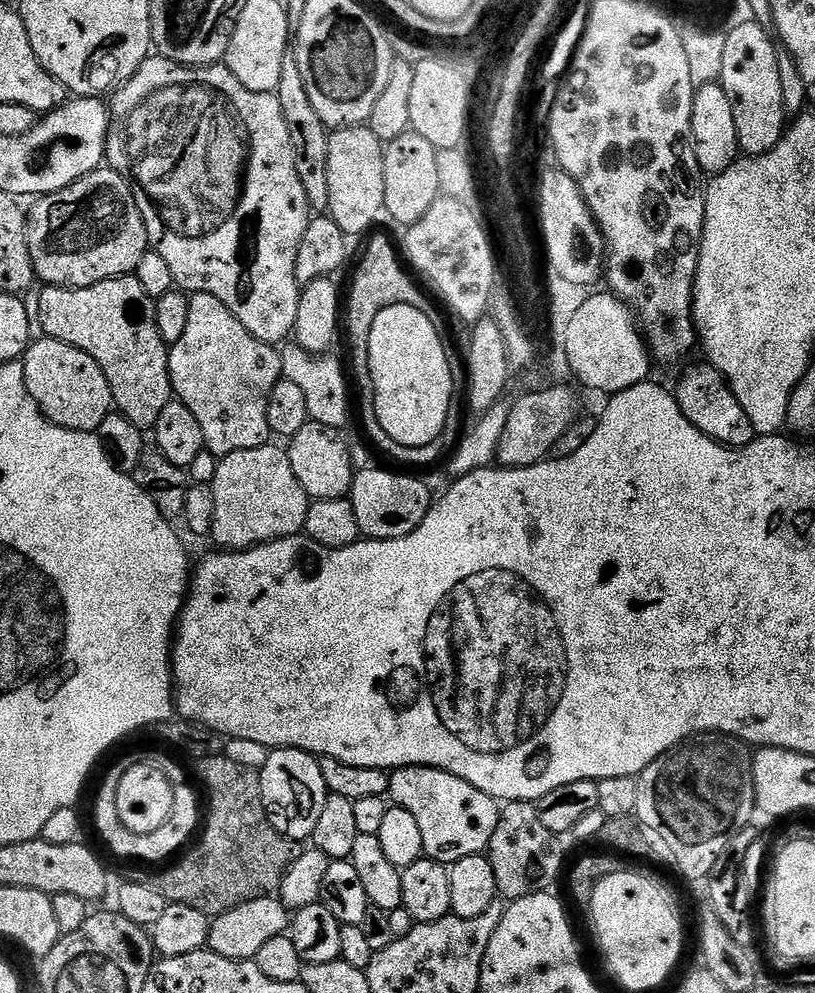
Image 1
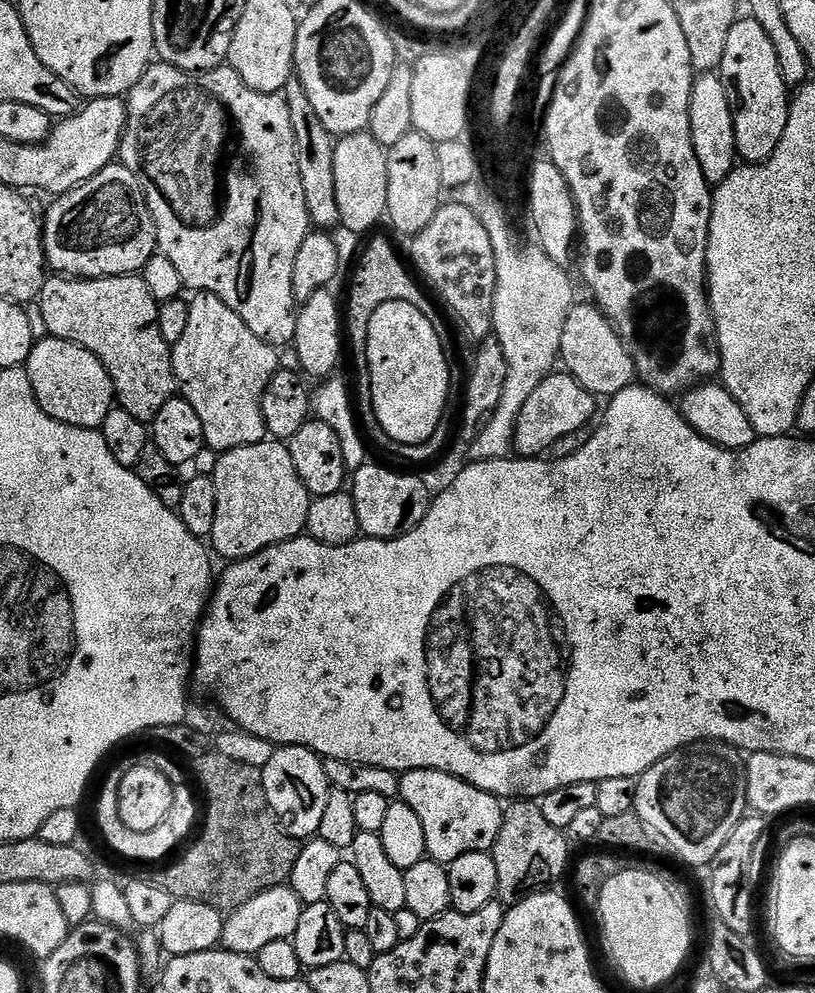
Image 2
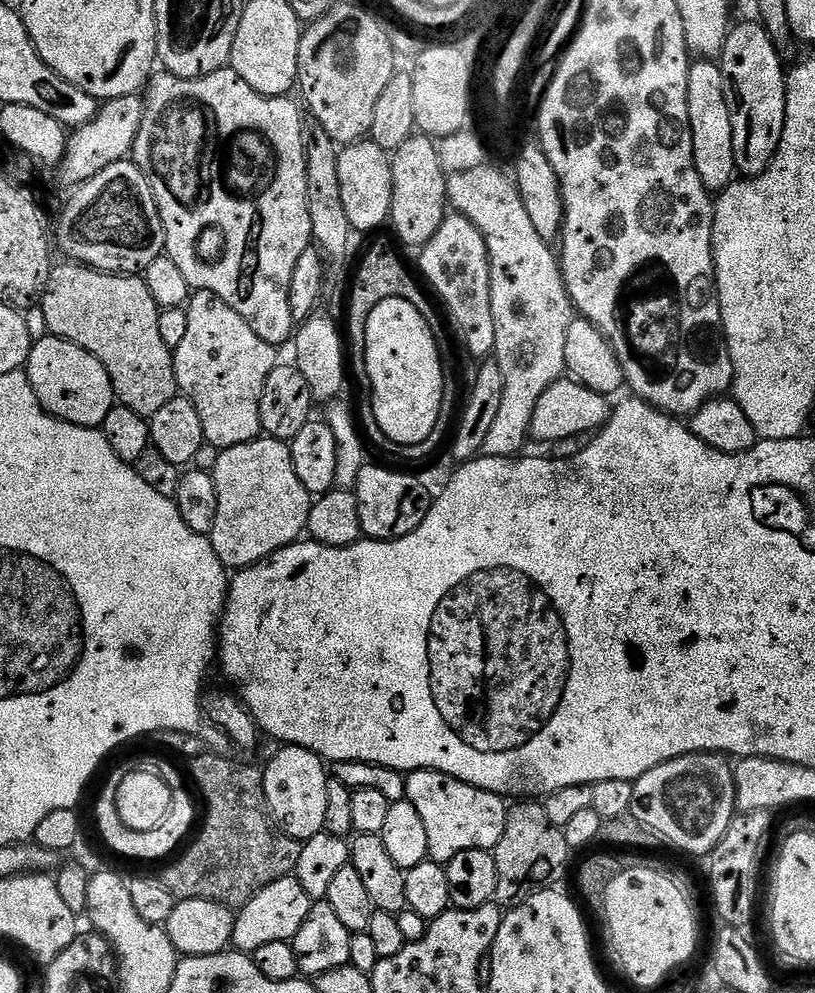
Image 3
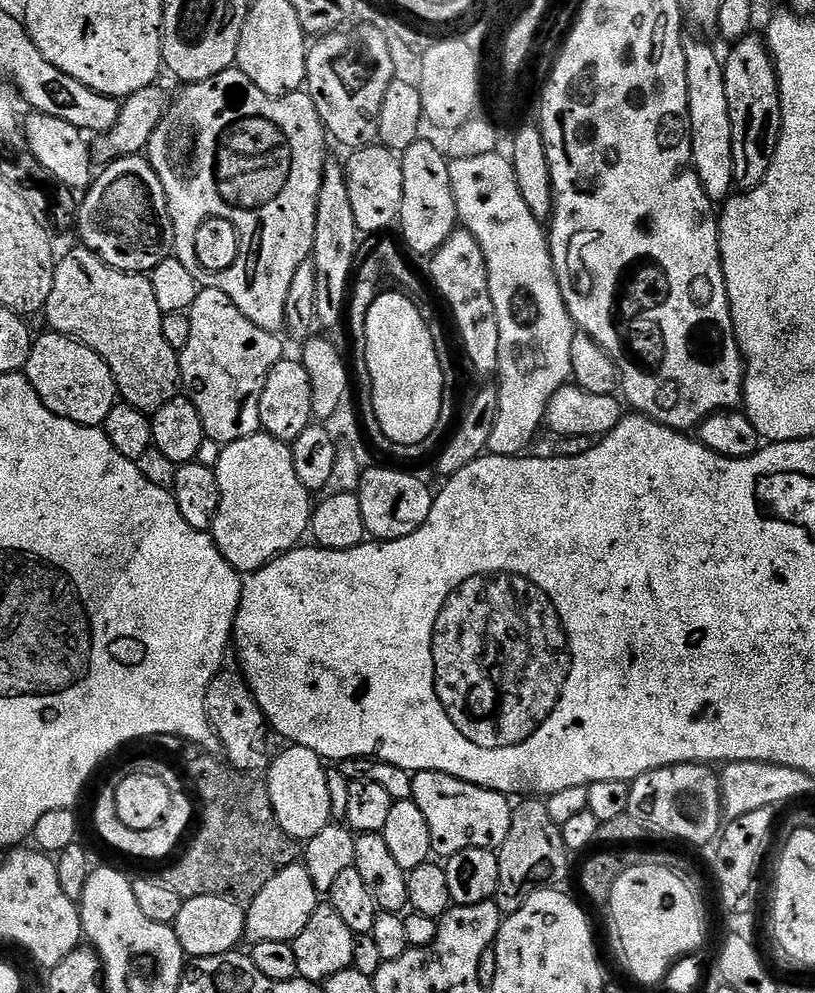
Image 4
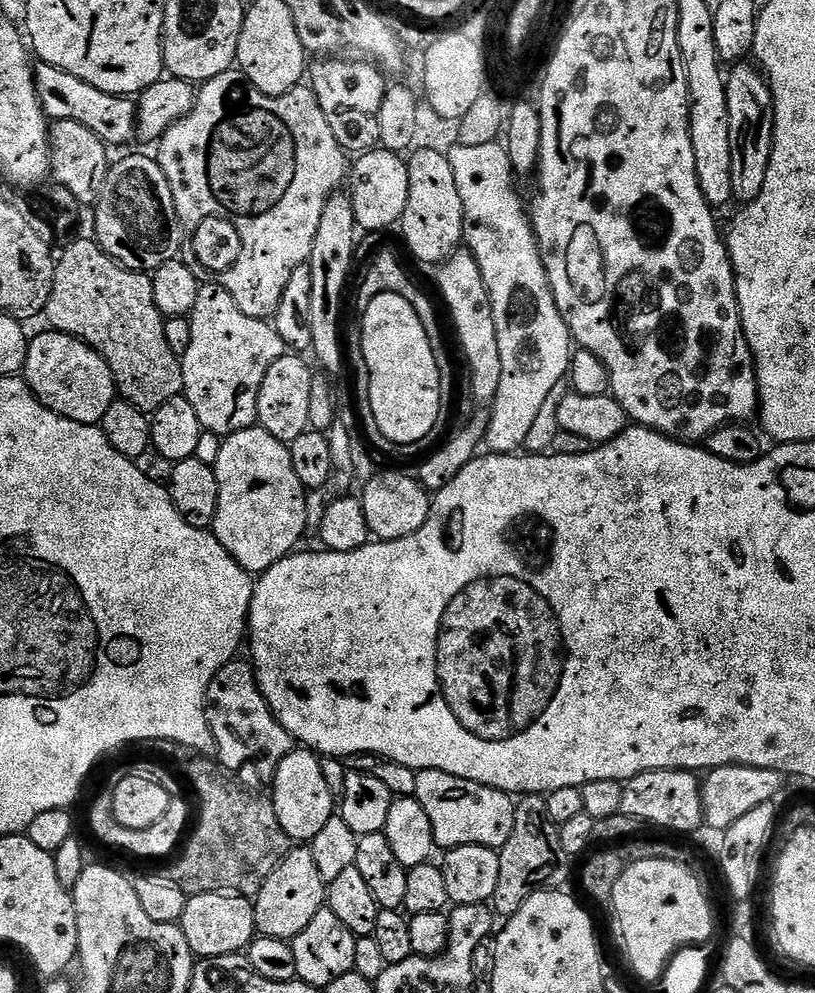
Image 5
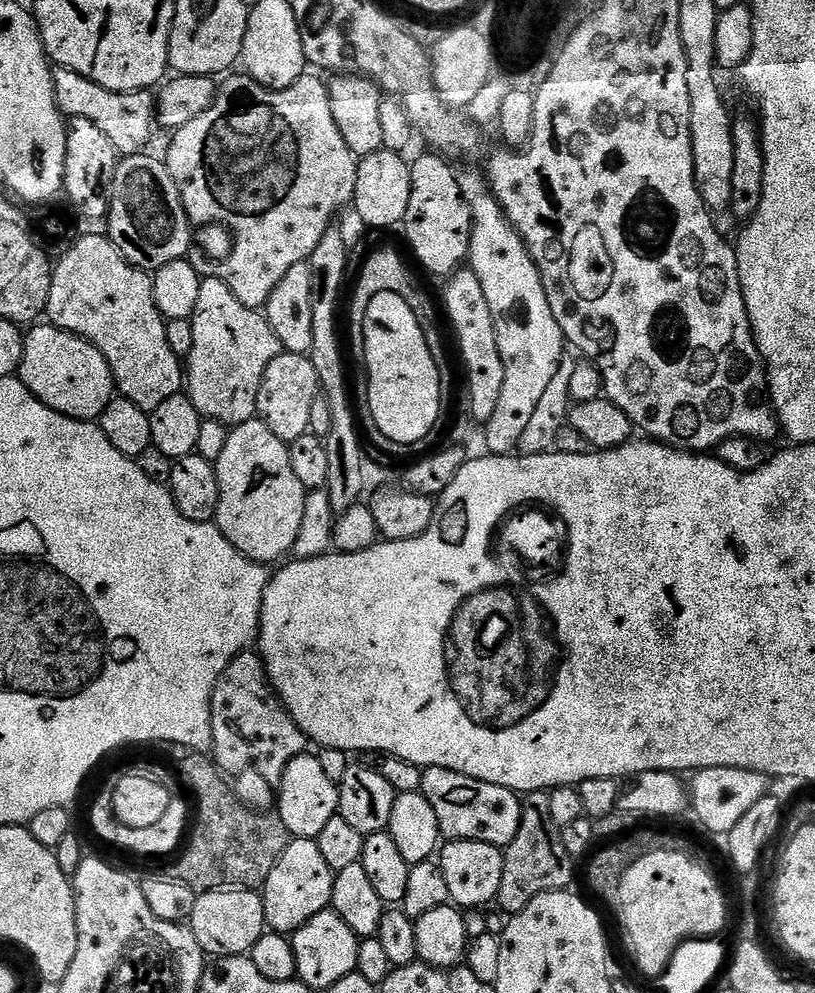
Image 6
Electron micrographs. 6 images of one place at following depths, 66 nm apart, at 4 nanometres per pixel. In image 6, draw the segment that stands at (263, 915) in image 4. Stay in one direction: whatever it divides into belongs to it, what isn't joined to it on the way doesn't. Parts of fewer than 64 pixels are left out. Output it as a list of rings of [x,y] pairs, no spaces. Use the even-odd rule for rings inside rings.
[[[289,839],[282,858],[270,870],[262,889],[264,897],[264,923],[271,931],[291,934],[310,922],[314,914],[325,911],[332,903],[334,874],[322,858],[315,840]]]

